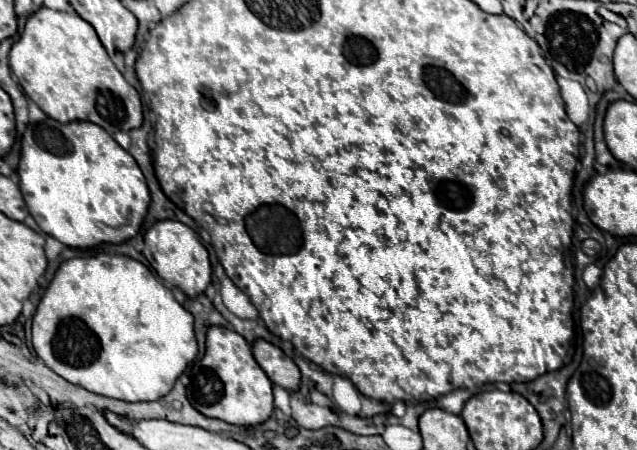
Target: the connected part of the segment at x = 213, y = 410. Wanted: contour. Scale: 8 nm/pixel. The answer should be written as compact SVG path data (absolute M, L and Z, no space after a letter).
M209 327L207 331L207 351L199 361L199 373L193 375L189 387L189 401L207 417L221 419L231 425L253 427L267 421L273 413L273 383L265 371L253 359L249 343L235 331L225 327Z

